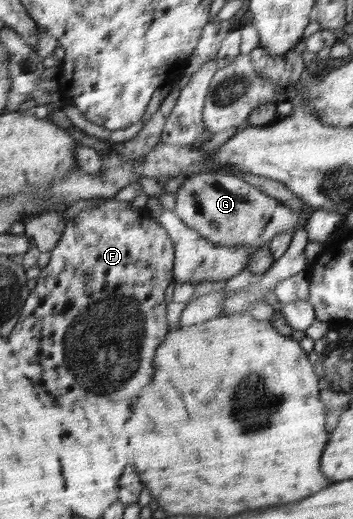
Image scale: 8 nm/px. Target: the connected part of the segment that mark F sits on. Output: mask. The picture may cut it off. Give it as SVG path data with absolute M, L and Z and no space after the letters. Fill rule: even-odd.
M107 198L103 202L93 207L92 209L86 208L85 210L79 212L79 214L68 220L65 224L65 230L63 230L63 236L59 238L58 245L51 250L50 261L43 269L41 269L41 274L37 277L37 283L35 288L31 291L31 294L26 299L25 308L22 310L22 319L24 321L27 316L33 314L35 316L35 322L38 318L50 319L50 315L54 316L54 320L47 322L50 324L45 331L43 331L40 336L40 348L39 352L41 353L43 359L52 359L55 363L55 370L59 373L56 383L57 388L61 391L61 394L58 397L55 397L57 401L53 403L55 407L59 407L59 410L65 409L65 411L72 410L73 414L70 417L64 416L63 418L71 423L69 428L68 439L75 443L77 442L81 446L91 445L92 441L97 441L101 439L100 437L107 438L108 436L113 436L117 439L120 436L127 439L127 434L123 430L125 426L125 420L129 418L129 404L131 400L135 400L135 392L141 392L141 388L151 380L151 374L153 374L153 366L151 366L151 360L153 360L153 352L155 348L161 345L165 340L165 335L168 334L170 329L167 325L166 320L166 307L168 303L169 294L172 289L173 283L173 268L174 268L174 254L175 247L173 247L173 240L169 237L167 230L157 224L157 222L149 215L146 209L140 210L131 210L129 208L129 202L118 201L114 198Z

